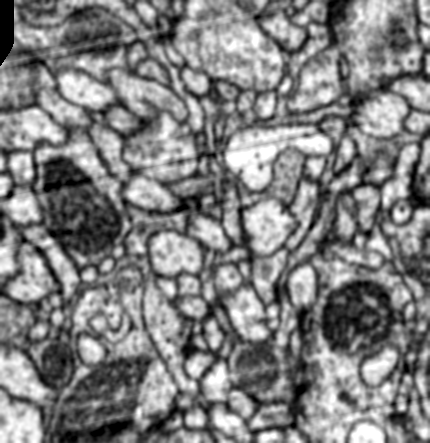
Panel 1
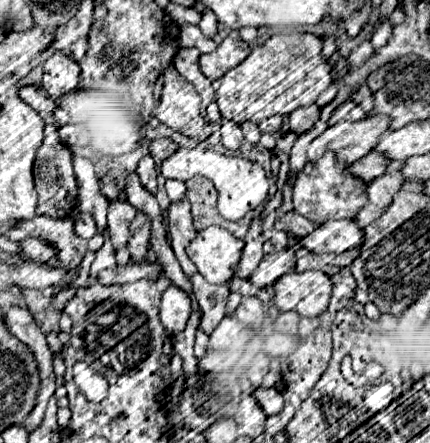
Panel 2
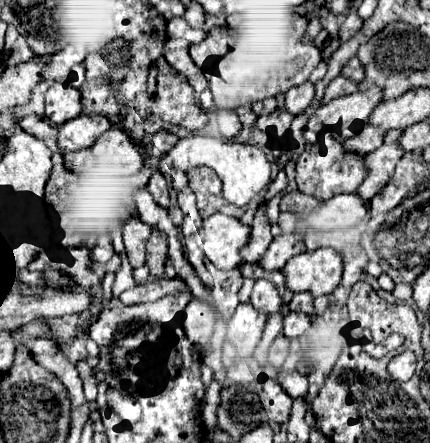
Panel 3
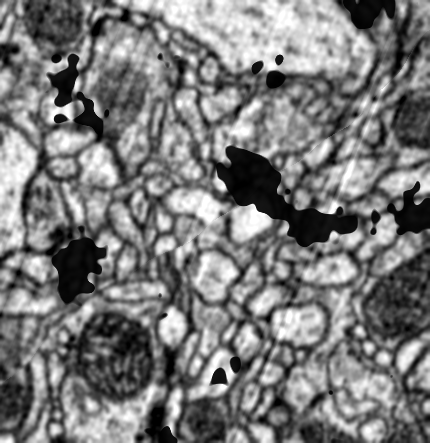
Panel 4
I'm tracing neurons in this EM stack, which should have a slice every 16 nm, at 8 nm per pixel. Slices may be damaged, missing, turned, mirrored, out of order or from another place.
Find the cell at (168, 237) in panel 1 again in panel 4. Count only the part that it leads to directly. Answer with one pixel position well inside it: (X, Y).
(300, 328)

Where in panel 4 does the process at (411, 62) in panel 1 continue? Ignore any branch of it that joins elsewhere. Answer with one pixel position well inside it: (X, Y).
(128, 71)

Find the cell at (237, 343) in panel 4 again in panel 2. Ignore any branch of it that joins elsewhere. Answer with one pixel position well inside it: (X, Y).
(250, 312)

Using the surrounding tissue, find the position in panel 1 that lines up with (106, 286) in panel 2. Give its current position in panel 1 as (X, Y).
(373, 270)

